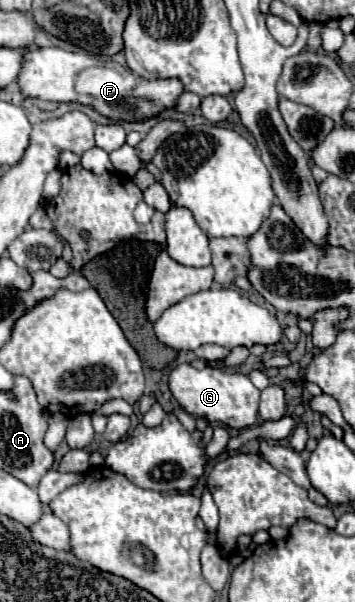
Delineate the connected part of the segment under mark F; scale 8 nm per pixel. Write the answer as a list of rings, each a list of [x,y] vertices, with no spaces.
[[[39,32],[34,41],[38,48],[26,52],[22,72],[18,78],[24,96],[34,96],[52,102],[78,102],[94,108],[98,114],[112,120],[144,122],[160,116],[164,110],[174,110],[178,98],[184,94],[178,78],[140,78],[134,72],[112,62],[108,56],[94,56],[50,33]]]

